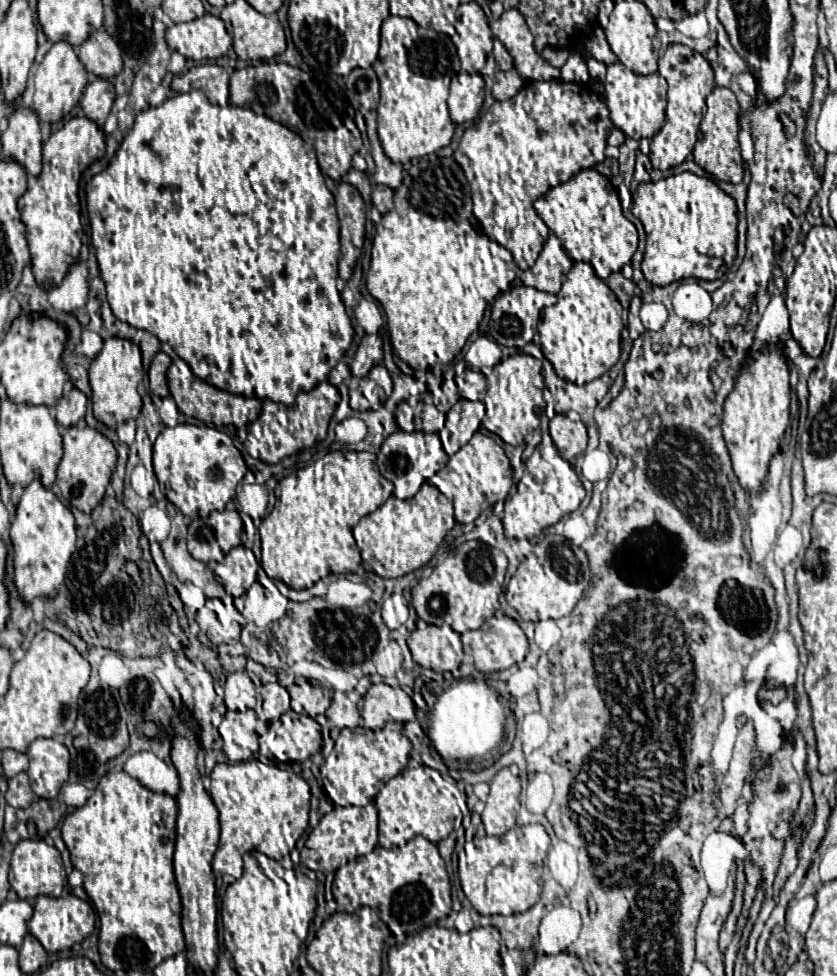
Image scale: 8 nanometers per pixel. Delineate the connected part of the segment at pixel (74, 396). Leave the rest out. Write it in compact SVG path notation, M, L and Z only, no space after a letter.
M74 387L70 393L66 393L66 395L54 405L52 411L54 411L56 421L58 421L60 425L64 425L64 427L76 425L76 423L84 417L84 413L86 413L86 401L88 401L86 395Z

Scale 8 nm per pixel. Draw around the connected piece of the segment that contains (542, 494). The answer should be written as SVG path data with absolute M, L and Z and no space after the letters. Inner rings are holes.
M544 431L542 443L536 447L532 457L525 462L526 477L518 483L518 495L506 499L502 523L506 537L512 539L532 539L542 533L542 529L558 523L564 515L576 511L586 491L572 469L572 465L560 457L550 435ZM538 475L538 477L536 477Z

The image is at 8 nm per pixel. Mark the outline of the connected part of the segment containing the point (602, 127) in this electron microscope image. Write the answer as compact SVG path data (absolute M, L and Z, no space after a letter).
M556 79L526 83L512 99L496 101L472 127L464 131L462 141L454 151L454 159L468 177L473 215L492 241L504 245L512 253L520 269L534 265L544 247L544 241L550 235L544 221L536 215L532 203L556 183L564 183L578 171L602 163L610 129L614 129L614 125L608 117L608 107L600 99L598 91L590 89L588 85Z

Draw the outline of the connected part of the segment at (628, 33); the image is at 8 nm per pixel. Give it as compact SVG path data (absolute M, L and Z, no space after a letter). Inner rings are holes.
M620 1L614 5L614 11L610 15L610 23L606 27L606 37L610 43L610 49L616 53L618 61L626 65L636 75L652 75L658 71L658 51L654 49L654 35L656 35L656 23L650 11L642 1Z

